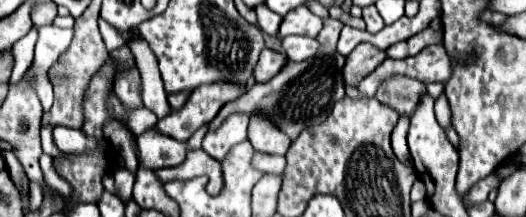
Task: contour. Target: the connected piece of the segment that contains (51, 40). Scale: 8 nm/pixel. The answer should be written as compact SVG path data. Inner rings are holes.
M55 25L40 27L40 37L36 43L36 55L34 55L34 83L36 83L36 93L42 101L44 111L52 107L52 85L46 79L46 71L58 61L60 53L68 49L74 31L73 29L62 29Z

